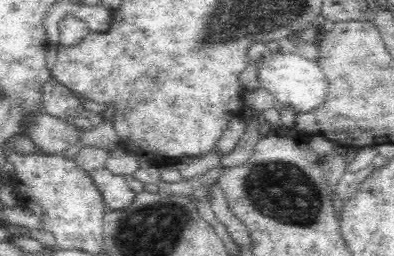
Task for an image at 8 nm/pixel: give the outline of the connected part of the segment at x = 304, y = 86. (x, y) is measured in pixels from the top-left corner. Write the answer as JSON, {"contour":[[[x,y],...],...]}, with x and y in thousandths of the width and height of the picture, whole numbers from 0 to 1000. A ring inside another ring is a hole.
{"contour":[[[703,199],[703,207],[668,207],[652,238],[637,238],[647,262],[652,324],[668,355],[688,363],[703,418],[739,418],[749,434],[779,441],[779,426],[820,402],[830,363],[830,301],[820,301],[810,254],[799,238],[759,223],[749,199]]]}

